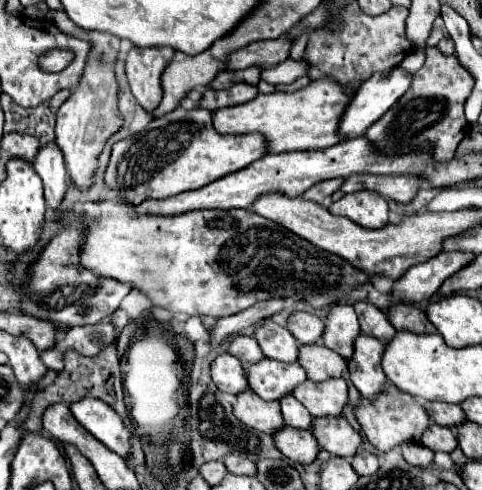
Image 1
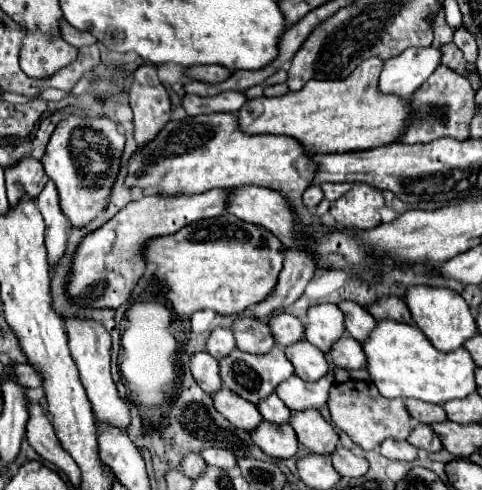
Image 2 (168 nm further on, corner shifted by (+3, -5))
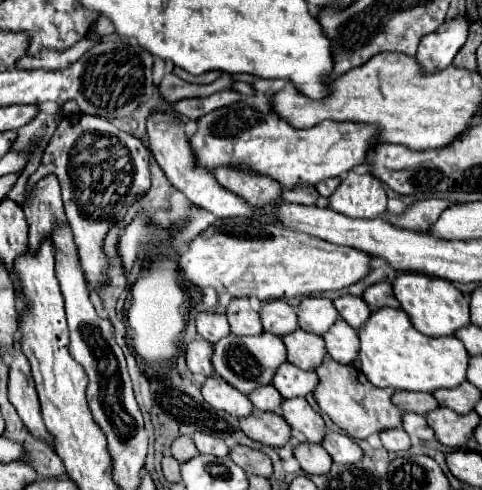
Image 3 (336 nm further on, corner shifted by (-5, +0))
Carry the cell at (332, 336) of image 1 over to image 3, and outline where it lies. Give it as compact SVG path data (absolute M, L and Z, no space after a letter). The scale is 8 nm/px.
M308 296L308 298L302 298L298 306L300 328L318 336L322 336L338 318L340 314L336 312L336 308L332 306L332 300L328 298Z

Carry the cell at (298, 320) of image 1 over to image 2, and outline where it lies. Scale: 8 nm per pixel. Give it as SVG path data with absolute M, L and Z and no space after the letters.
M280 313L276 317L270 319L270 329L272 329L272 335L276 339L276 343L280 345L292 345L292 343L298 343L304 339L304 323L294 317L294 315L288 315L288 313Z

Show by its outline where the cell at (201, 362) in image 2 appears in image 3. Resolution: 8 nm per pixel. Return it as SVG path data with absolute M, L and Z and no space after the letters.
M196 338L190 344L186 344L186 364L188 364L190 372L194 372L202 378L212 374L210 356L212 356L212 344L210 342Z

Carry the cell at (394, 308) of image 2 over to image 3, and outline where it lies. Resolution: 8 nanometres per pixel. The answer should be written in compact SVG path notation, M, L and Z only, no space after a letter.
M378 282L378 284L372 284L370 288L366 288L366 292L362 294L364 302L376 310L376 308L384 308L384 306L390 306L390 308L400 308L400 304L396 302L394 294L392 294L392 286L390 282Z

